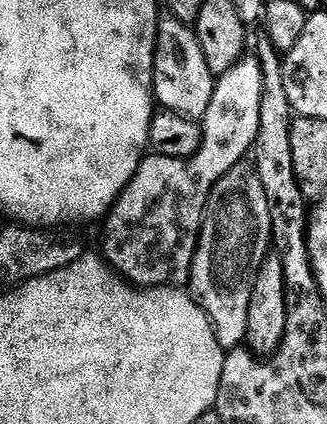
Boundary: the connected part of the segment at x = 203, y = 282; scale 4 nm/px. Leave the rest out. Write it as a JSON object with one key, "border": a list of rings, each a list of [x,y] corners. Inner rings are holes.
{"border":[[[246,166],[232,168],[210,191],[188,284],[194,300],[210,318],[218,344],[223,347],[222,337],[224,331],[228,331],[232,339],[236,335],[236,339],[232,341],[235,349],[236,341],[240,341],[240,337],[246,337],[244,321],[248,321],[254,279],[261,269],[260,257],[266,257],[263,251],[256,253],[256,245],[258,241],[271,245],[272,229],[267,194],[264,193],[260,177],[253,166]]]}

